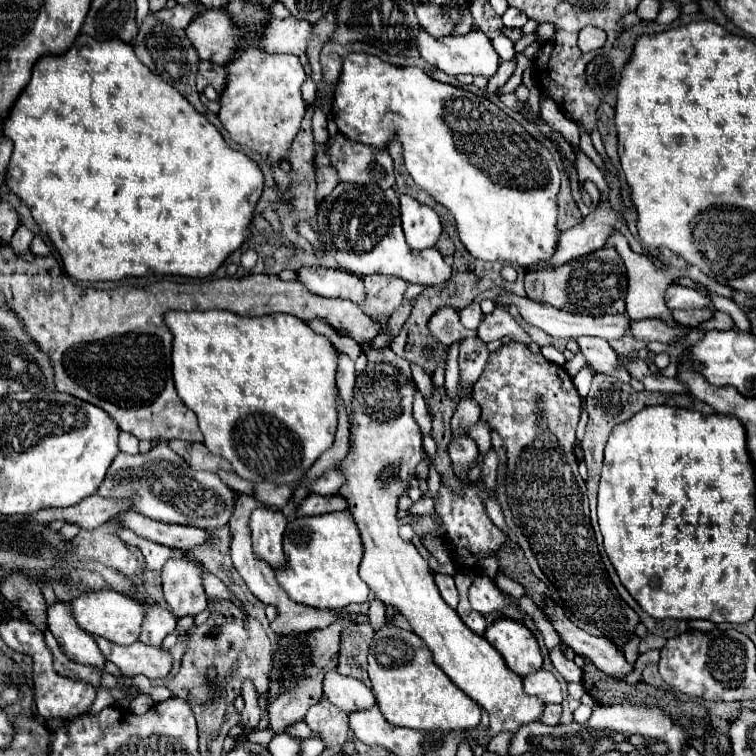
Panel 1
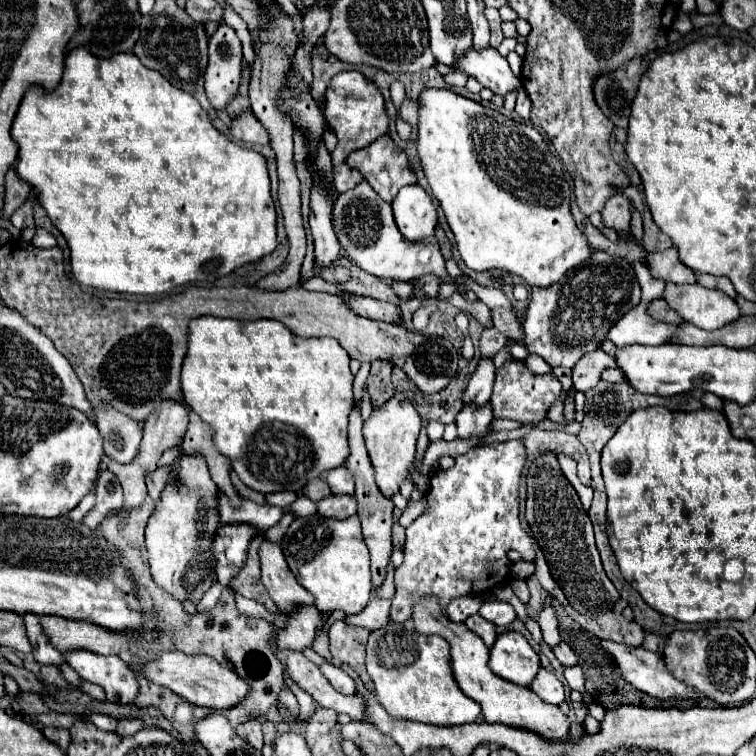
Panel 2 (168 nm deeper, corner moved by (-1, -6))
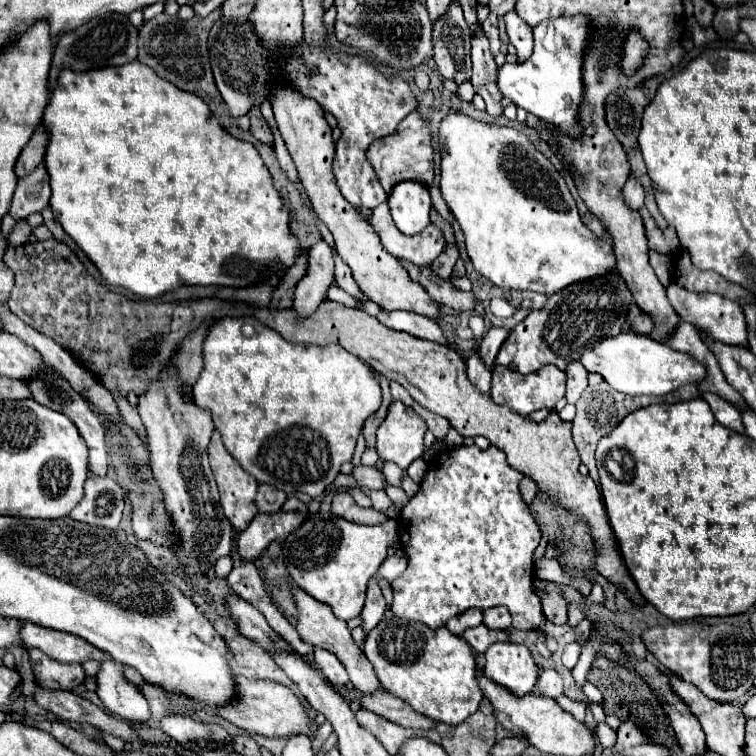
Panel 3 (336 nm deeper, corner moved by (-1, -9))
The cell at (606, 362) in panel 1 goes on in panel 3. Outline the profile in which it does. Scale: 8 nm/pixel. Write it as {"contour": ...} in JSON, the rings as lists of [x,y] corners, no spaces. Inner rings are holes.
{"contour":[[[571,362],[571,366],[567,366],[565,370],[567,374],[567,402],[569,404],[575,404],[581,396],[581,392],[587,388],[587,378],[589,378],[589,372],[583,368],[581,362]]]}

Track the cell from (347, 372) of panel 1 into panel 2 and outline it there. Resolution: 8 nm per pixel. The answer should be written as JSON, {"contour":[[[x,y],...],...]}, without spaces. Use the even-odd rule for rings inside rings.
{"contour":[[[355,407],[351,417],[349,417],[349,447],[351,447],[351,455],[345,461],[345,467],[355,475],[357,487],[355,487],[355,499],[359,503],[357,507],[357,515],[361,519],[363,525],[363,537],[365,543],[371,551],[371,585],[373,589],[379,589],[385,581],[385,573],[387,573],[387,565],[389,565],[389,557],[393,551],[391,545],[391,527],[393,527],[393,501],[387,499],[383,493],[379,493],[379,487],[375,483],[375,471],[371,467],[369,461],[369,453],[365,449],[365,441],[363,441],[363,433],[361,433],[361,413]]]}

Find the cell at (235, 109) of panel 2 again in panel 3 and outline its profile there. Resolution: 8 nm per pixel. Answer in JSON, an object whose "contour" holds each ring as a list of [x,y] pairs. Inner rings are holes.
{"contour":[[[255,106],[255,108],[251,108],[247,116],[249,116],[249,120],[251,120],[251,134],[253,134],[257,140],[265,142],[265,144],[273,144],[271,130],[269,130],[269,126],[265,124],[265,120],[261,118],[259,108],[257,108],[257,106]]]}

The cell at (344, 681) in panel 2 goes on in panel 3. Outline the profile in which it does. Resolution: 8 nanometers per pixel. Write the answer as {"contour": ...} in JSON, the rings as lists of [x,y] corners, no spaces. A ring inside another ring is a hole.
{"contour":[[[315,648],[313,662],[315,662],[315,666],[325,674],[325,678],[327,678],[331,684],[335,684],[335,686],[345,686],[345,684],[349,682],[345,666],[343,666],[343,664],[339,662],[339,658],[337,658],[335,654],[331,654],[329,650]]]}

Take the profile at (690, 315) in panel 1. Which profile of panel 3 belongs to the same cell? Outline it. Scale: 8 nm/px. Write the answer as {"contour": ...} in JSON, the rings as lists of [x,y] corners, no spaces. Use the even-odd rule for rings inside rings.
{"contour":[[[631,304],[629,310],[629,326],[639,334],[651,334],[653,330],[653,318],[649,314],[643,314],[643,310],[637,304]]]}

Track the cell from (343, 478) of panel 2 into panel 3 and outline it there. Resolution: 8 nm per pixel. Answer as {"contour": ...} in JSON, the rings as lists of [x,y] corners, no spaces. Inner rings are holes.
{"contour":[[[357,466],[351,476],[355,478],[355,482],[361,486],[361,488],[369,488],[369,490],[379,490],[379,488],[385,488],[385,476],[381,470],[377,468],[371,468],[371,466]]]}

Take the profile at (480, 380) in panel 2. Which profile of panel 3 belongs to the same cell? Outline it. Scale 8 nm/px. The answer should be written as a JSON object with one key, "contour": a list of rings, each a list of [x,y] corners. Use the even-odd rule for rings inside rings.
{"contour":[[[491,328],[485,338],[481,340],[481,346],[479,346],[479,358],[483,360],[483,364],[487,368],[493,368],[495,366],[495,358],[497,358],[497,352],[503,344],[503,340],[507,338],[509,330],[505,328]]]}

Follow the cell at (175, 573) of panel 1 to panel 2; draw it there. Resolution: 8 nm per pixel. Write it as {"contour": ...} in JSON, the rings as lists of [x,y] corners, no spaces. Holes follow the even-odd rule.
{"contour":[[[183,453],[181,459],[171,463],[171,479],[159,503],[155,503],[145,531],[151,575],[159,587],[179,601],[191,599],[199,603],[203,593],[213,585],[215,557],[211,557],[211,543],[221,525],[217,507],[217,485],[209,475],[205,459],[201,455]]]}

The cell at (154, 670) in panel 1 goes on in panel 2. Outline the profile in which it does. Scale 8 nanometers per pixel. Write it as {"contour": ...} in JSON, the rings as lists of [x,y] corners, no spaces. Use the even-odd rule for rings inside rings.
{"contour":[[[165,651],[161,659],[147,663],[143,667],[147,679],[151,679],[157,685],[165,685],[183,699],[187,699],[193,705],[199,707],[211,707],[211,709],[231,709],[239,705],[251,691],[249,683],[245,683],[239,675],[235,675],[233,669],[219,665],[215,659],[205,655],[185,655],[181,651]]]}

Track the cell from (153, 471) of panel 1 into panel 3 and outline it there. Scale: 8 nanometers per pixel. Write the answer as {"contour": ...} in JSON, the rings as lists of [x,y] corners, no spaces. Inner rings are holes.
{"contour":[[[89,476],[85,482],[85,498],[69,514],[71,518],[95,526],[115,530],[121,520],[121,488],[113,476]]]}

